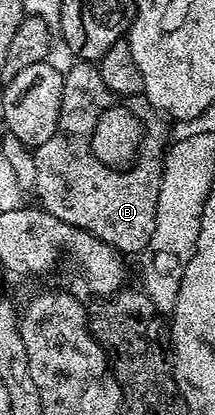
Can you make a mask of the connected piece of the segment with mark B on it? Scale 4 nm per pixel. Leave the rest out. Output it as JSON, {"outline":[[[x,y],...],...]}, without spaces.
{"outline":[[[75,62],[71,69],[63,72],[63,93],[61,94],[61,114],[57,118],[57,130],[53,130],[53,138],[40,148],[34,149],[36,160],[36,182],[34,195],[39,195],[38,207],[53,214],[61,222],[69,222],[69,226],[85,230],[101,242],[116,248],[121,254],[127,252],[142,253],[144,246],[153,238],[153,230],[157,222],[157,202],[163,177],[163,157],[169,144],[169,124],[150,104],[140,102],[134,105],[134,112],[143,121],[143,141],[141,142],[141,159],[133,169],[125,169],[121,174],[110,171],[97,160],[93,154],[92,125],[97,124],[101,110],[112,107],[113,97],[109,89],[101,82],[98,67],[91,62]]]}

